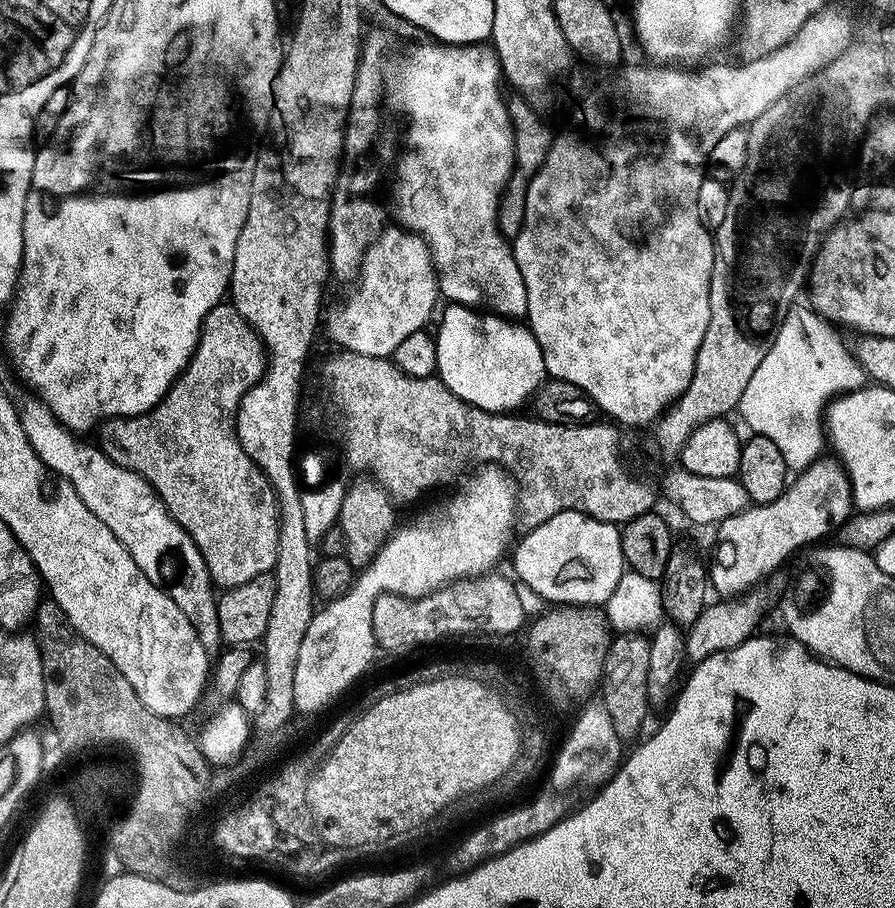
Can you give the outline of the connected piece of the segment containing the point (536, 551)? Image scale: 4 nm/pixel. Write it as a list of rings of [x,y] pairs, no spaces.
[[[559,512],[532,532],[524,532],[515,545],[519,583],[530,586],[553,605],[607,605],[614,586],[626,571],[620,528],[590,518],[584,512]]]

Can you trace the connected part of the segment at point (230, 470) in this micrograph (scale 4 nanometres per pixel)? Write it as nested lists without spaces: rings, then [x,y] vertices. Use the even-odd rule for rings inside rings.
[[[192,356],[184,371],[168,387],[167,394],[149,412],[143,412],[140,416],[118,416],[103,421],[98,428],[98,433],[100,432],[98,447],[101,451],[114,463],[138,473],[152,484],[152,488],[168,508],[169,515],[185,528],[190,538],[197,544],[197,548],[201,551],[202,558],[205,559],[206,566],[209,568],[209,578],[211,578],[213,585],[220,590],[237,588],[242,586],[242,582],[250,582],[250,578],[269,575],[278,558],[279,520],[272,520],[272,524],[268,524],[268,520],[260,520],[260,524],[248,524],[248,520],[244,520],[244,516],[248,516],[248,512],[244,512],[244,508],[248,508],[248,504],[252,504],[252,508],[256,508],[256,500],[260,500],[260,508],[256,508],[256,512],[260,512],[260,516],[268,516],[268,508],[277,508],[277,504],[264,504],[264,500],[276,500],[276,496],[268,496],[272,486],[264,477],[264,471],[248,457],[246,450],[242,450],[236,437],[236,407],[246,394],[246,390],[253,388],[264,377],[265,360],[266,356]],[[196,360],[208,360],[208,368],[196,368]],[[204,376],[220,376],[220,380],[204,380]],[[228,380],[232,380],[232,384],[236,384],[236,388],[240,388],[240,392],[228,392]]]

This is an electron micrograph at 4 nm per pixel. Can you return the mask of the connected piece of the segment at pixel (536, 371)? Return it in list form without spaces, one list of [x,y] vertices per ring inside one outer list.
[[[465,304],[447,305],[444,313],[441,311],[440,329],[434,332],[437,348],[437,366],[435,375],[452,393],[462,398],[467,404],[481,408],[487,412],[515,413],[524,403],[535,397],[540,385],[546,379],[544,371],[544,355],[534,338],[531,328],[520,322],[495,314],[481,314],[465,306]]]

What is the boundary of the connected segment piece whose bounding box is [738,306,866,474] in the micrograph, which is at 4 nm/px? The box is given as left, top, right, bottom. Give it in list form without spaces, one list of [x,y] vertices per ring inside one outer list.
[[[793,306],[779,321],[770,343],[767,345],[758,370],[754,370],[750,383],[742,394],[738,405],[738,413],[748,423],[748,432],[757,436],[770,438],[778,450],[782,450],[782,458],[786,458],[786,466],[793,473],[799,474],[812,465],[820,455],[820,447],[825,447],[826,432],[822,427],[822,417],[829,403],[845,392],[855,392],[866,384],[866,373],[854,355],[853,349],[840,341],[840,336],[831,323],[817,316],[811,307]]]

